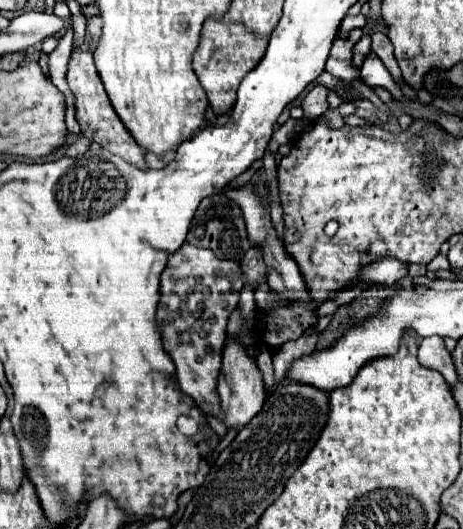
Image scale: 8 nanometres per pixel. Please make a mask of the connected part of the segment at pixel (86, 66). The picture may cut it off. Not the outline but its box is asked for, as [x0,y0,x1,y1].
[66,17,148,169]

